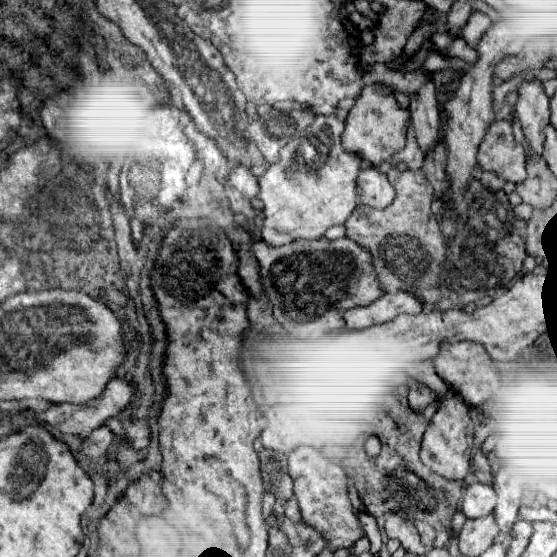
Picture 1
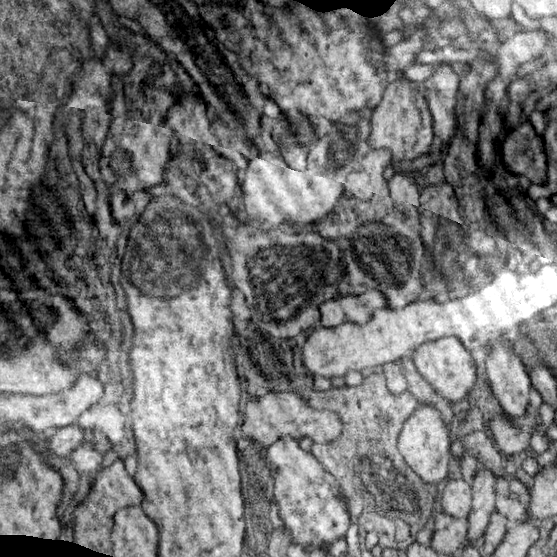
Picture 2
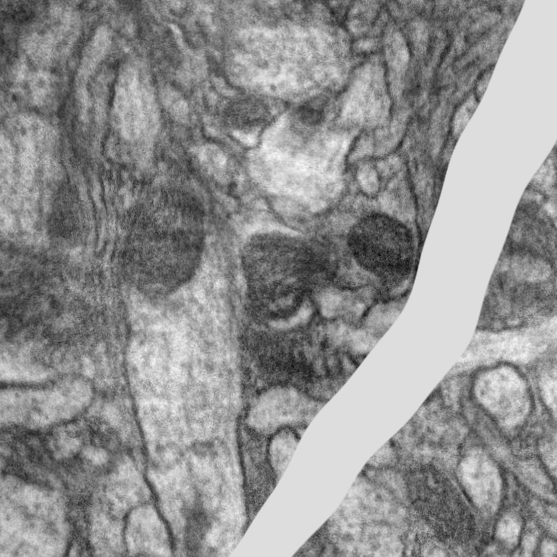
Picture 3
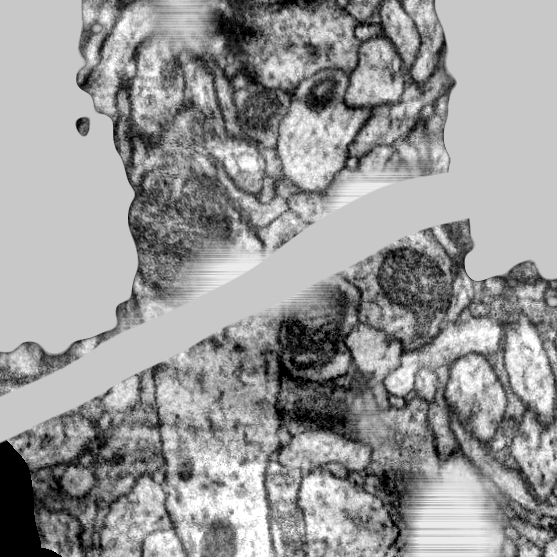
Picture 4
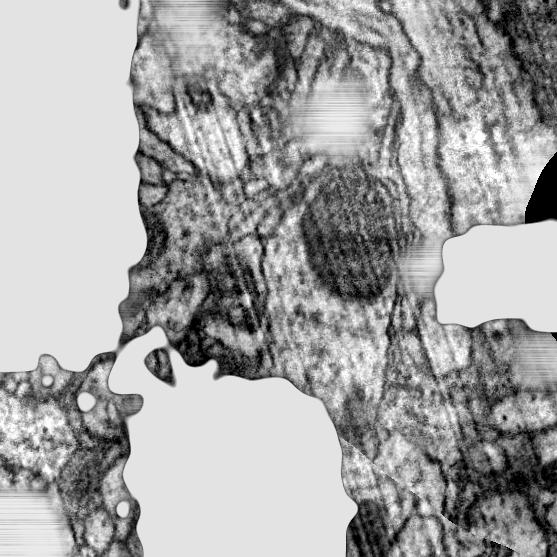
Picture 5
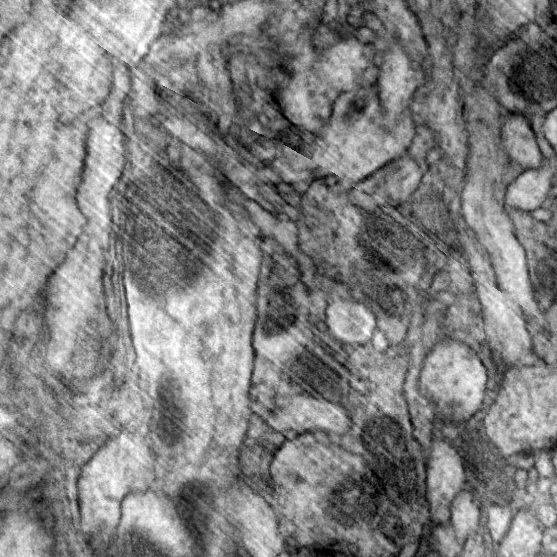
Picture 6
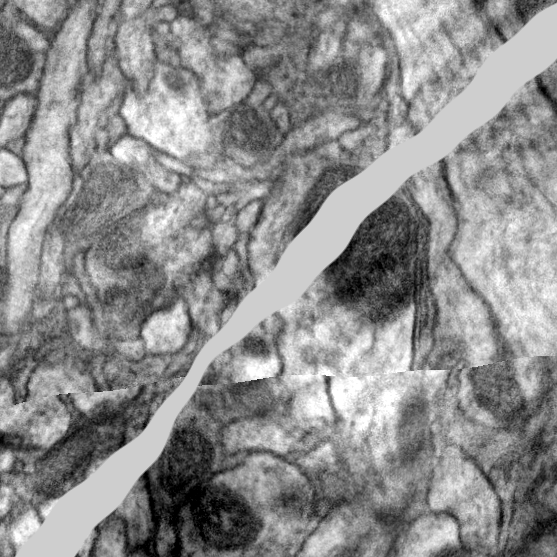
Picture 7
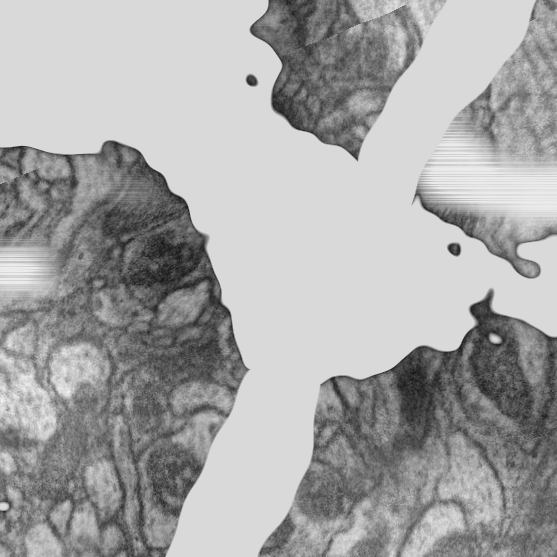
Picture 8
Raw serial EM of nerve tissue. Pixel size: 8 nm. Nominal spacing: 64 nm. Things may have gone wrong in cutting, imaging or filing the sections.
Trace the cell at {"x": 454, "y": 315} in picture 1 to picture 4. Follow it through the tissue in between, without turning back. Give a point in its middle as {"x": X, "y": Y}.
{"x": 452, "y": 342}

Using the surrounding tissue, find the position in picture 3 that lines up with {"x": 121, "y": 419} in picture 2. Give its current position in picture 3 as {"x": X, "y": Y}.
{"x": 126, "y": 414}

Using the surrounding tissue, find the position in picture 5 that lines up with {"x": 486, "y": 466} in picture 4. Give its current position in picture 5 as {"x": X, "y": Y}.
{"x": 100, "y": 455}

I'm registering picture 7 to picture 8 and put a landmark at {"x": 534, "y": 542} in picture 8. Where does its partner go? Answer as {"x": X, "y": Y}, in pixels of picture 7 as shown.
{"x": 532, "y": 555}

